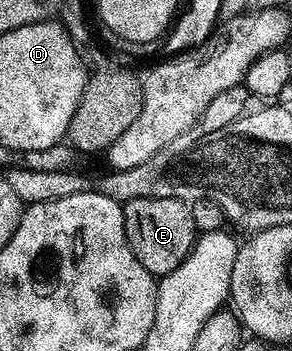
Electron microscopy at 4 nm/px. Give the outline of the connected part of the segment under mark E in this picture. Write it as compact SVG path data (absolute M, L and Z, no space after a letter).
M135 198L123 203L123 207L126 236L134 256L138 256L138 264L154 276L174 272L186 260L198 237L191 205L179 198Z

